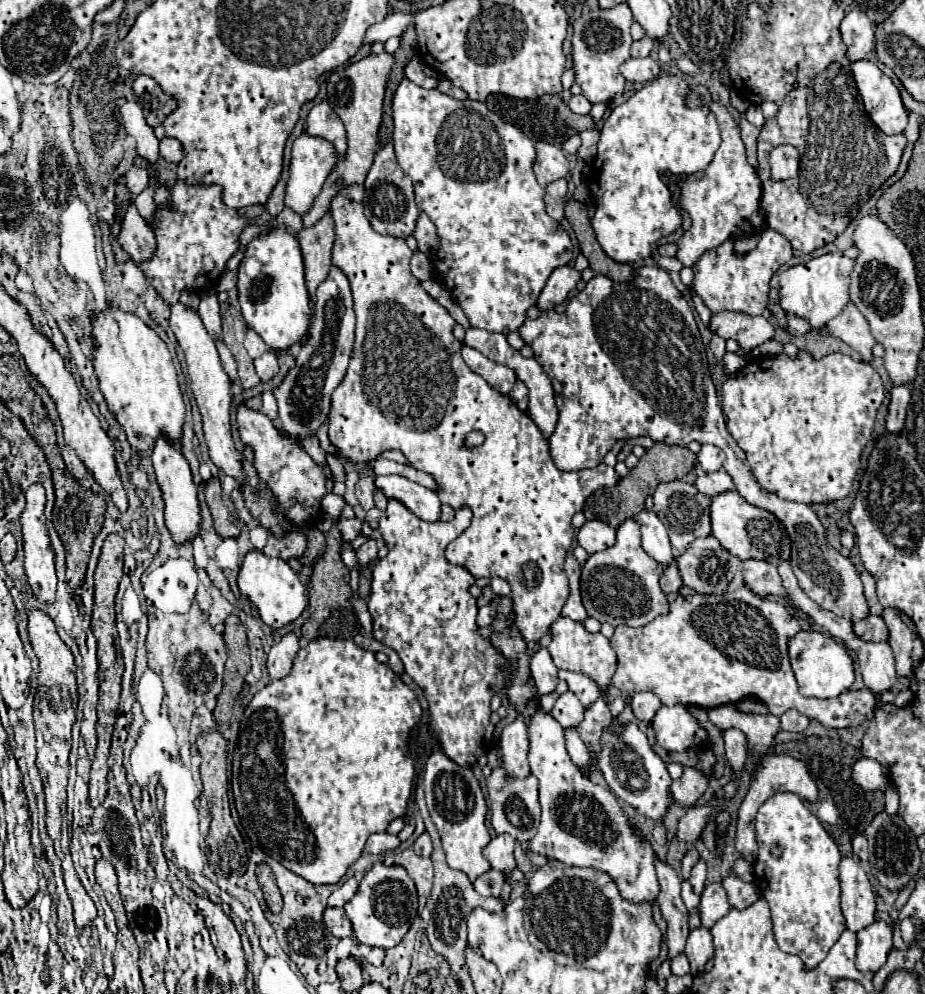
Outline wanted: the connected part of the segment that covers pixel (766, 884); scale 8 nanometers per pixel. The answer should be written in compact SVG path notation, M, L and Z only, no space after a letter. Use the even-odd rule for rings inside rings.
M777 792L759 808L755 830L759 852L753 864L753 884L769 902L775 940L783 952L797 954L803 960L805 970L813 970L845 930L837 880L837 864L841 860L839 848L817 816L813 816L801 798L791 792ZM775 844L783 846L781 858L769 854Z

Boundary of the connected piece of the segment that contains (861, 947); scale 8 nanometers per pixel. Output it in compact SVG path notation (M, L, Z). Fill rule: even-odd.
M873 922L869 928L863 928L861 932L857 932L857 970L859 972L877 972L885 966L887 962L887 954L893 948L893 930L885 924L885 922Z

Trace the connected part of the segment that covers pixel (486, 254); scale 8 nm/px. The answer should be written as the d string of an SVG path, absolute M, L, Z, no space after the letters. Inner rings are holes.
M407 78L401 80L393 98L395 154L399 166L413 180L417 206L437 226L441 240L433 258L437 278L457 300L473 328L509 334L525 322L527 308L537 304L551 272L571 260L573 244L561 224L555 224L555 220L545 212L545 190L537 184L531 170L535 160L533 140L513 124L503 122L485 104L465 100L467 94L447 78L439 80L437 90L425 90Z

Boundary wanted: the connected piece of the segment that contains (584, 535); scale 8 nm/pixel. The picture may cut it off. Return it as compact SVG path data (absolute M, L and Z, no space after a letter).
M589 520L581 526L577 534L579 546L587 550L587 554L595 554L601 550L607 550L615 544L615 528L599 522L599 520Z

